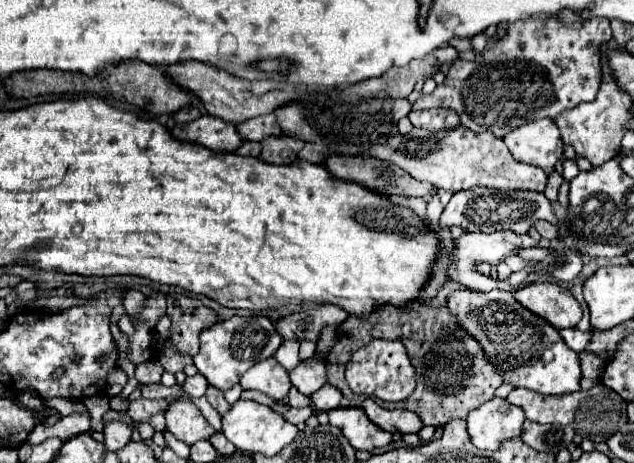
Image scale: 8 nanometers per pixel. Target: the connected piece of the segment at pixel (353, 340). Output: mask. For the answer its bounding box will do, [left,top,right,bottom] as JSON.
[326,304,502,428]

